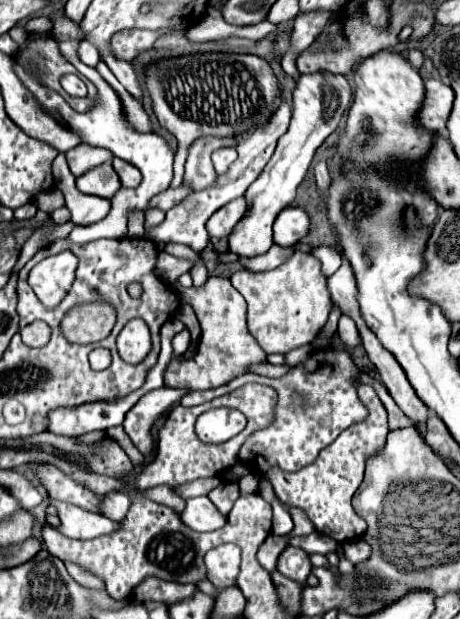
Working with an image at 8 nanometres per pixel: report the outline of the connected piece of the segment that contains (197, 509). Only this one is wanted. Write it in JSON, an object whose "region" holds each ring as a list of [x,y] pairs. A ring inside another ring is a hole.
{"region":[[[197,496],[187,500],[187,508],[181,514],[181,520],[197,532],[211,532],[225,526],[227,518],[213,506],[207,496]]]}

